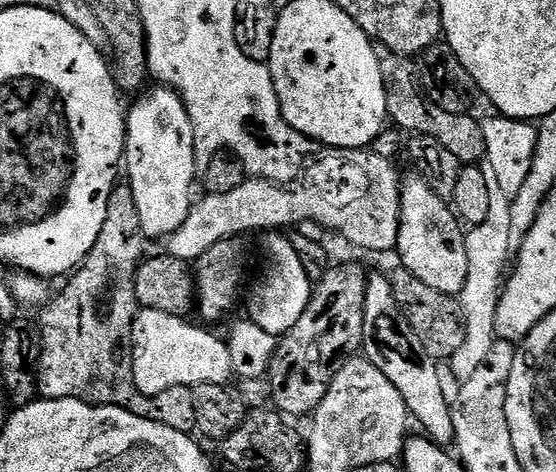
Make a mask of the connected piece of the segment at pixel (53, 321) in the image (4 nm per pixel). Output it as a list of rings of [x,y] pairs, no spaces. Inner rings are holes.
[[[115,185],[112,196],[108,196],[108,216],[104,216],[104,228],[100,228],[100,236],[96,236],[92,252],[88,252],[82,265],[69,275],[70,283],[41,307],[38,392],[43,399],[75,398],[88,402],[91,406],[119,406],[141,418],[159,422],[168,428],[176,428],[176,432],[193,435],[196,431],[196,408],[192,404],[191,387],[173,386],[151,398],[142,394],[136,388],[127,355],[124,353],[130,325],[140,309],[134,277],[138,266],[144,261],[142,242],[144,243],[144,235],[140,228],[140,218],[136,216],[134,194],[129,185]]]

